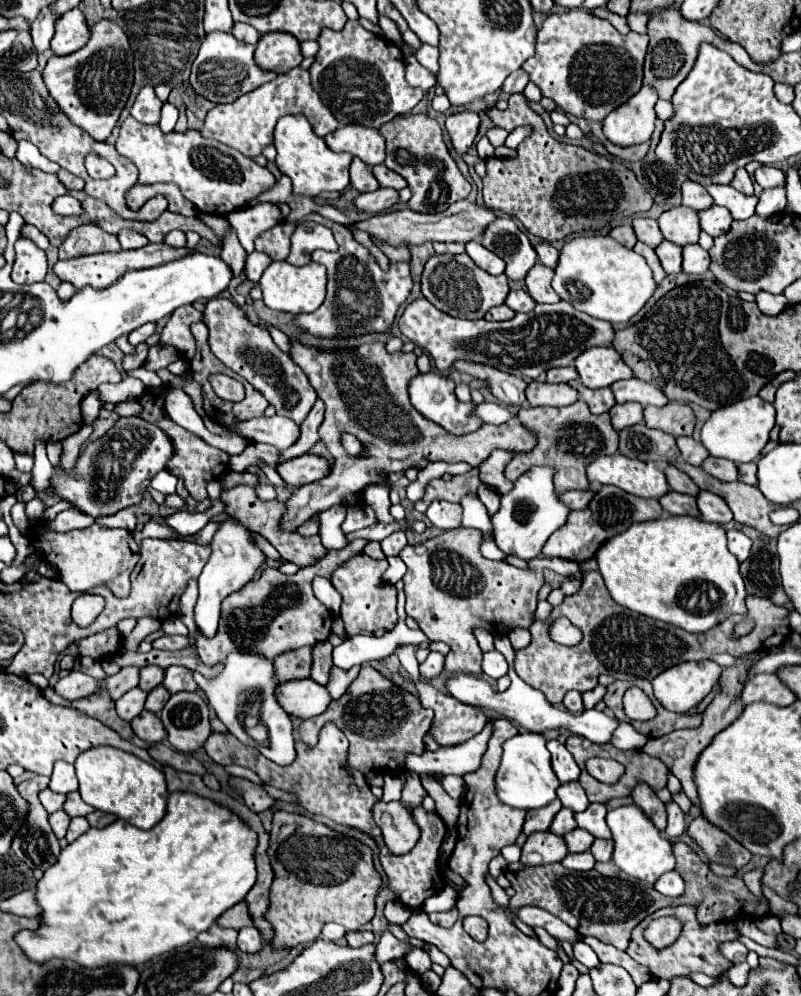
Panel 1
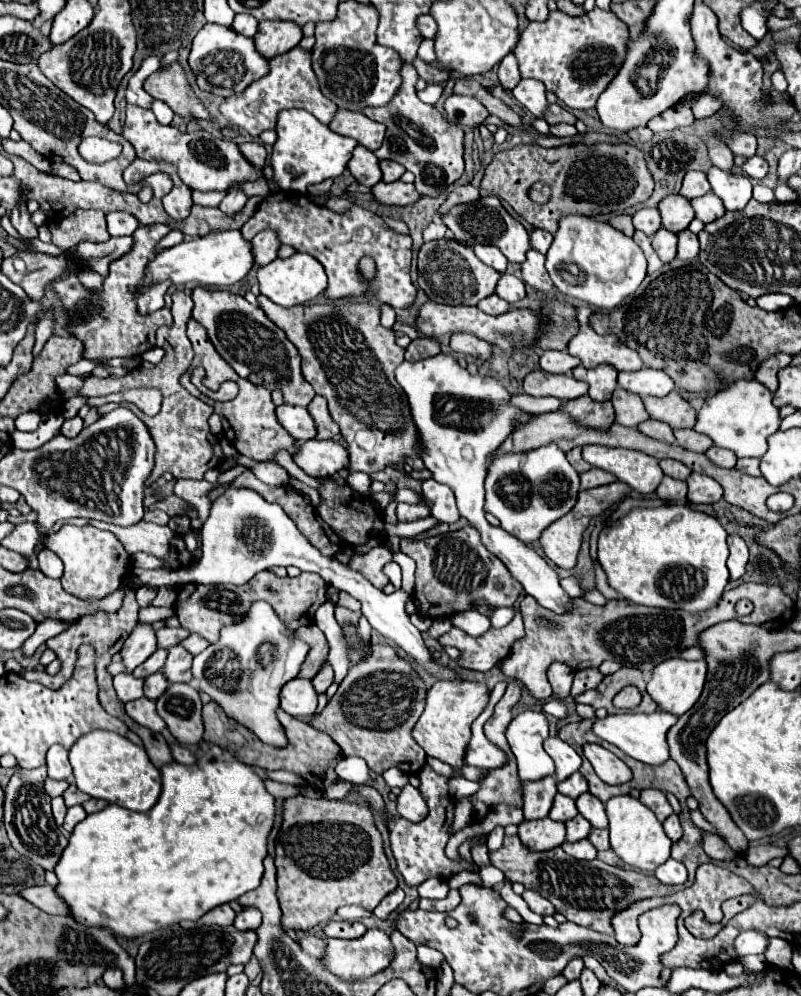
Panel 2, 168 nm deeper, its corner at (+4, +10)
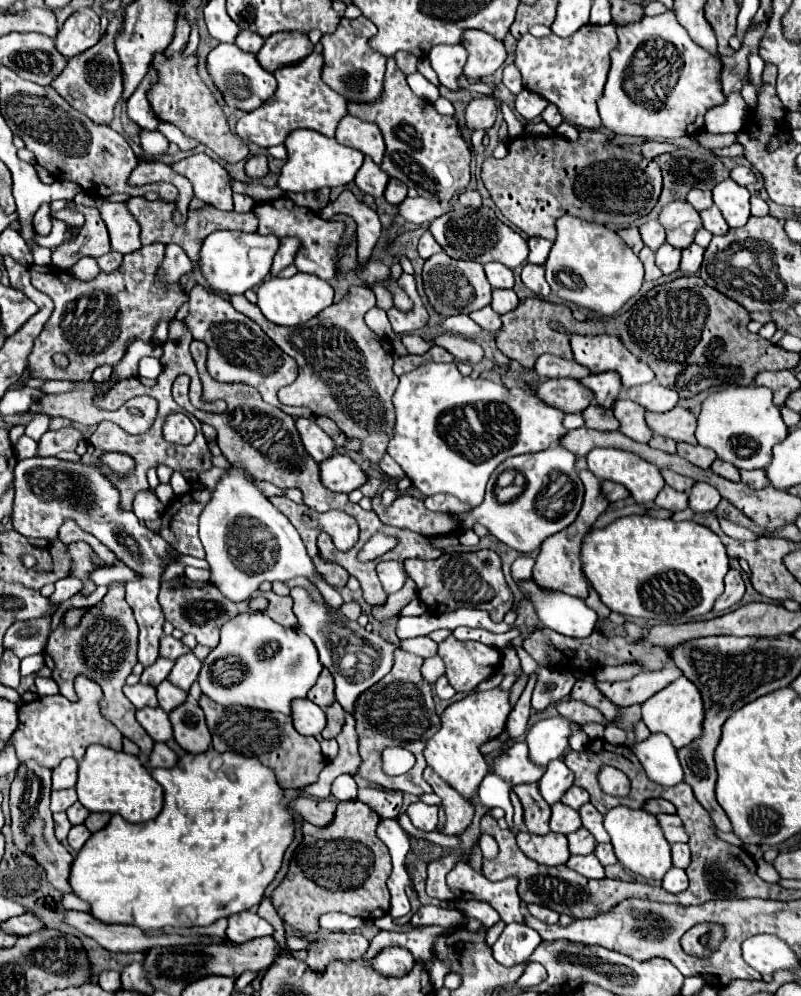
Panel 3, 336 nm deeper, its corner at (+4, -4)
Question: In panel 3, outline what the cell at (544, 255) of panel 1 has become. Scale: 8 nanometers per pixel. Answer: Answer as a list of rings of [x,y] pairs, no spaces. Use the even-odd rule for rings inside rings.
[[[535,236],[535,238],[527,238],[527,246],[529,246],[529,258],[527,258],[527,260],[529,260],[531,264],[545,264],[553,242]]]

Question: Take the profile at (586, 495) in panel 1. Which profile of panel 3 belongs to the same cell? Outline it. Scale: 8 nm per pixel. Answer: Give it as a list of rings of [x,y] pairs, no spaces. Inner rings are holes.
[[[603,482],[601,490],[609,502],[617,502],[617,500],[623,500],[629,496],[629,490],[625,490],[621,484],[615,484],[615,482]]]

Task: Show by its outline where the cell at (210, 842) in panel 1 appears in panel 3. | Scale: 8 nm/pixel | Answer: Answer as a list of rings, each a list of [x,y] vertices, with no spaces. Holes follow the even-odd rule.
[[[207,750],[203,754],[183,754],[177,760],[177,766],[157,768],[151,772],[151,776],[161,784],[164,790],[165,808],[161,810],[161,814],[145,824],[129,824],[121,816],[115,814],[101,832],[91,834],[91,838],[81,848],[79,856],[75,858],[75,862],[71,866],[69,882],[71,882],[73,892],[91,904],[91,912],[97,920],[101,920],[105,924],[133,924],[133,926],[139,926],[141,930],[161,930],[165,926],[185,928],[185,926],[193,926],[193,924],[209,926],[219,918],[229,918],[237,912],[243,912],[243,910],[249,910],[251,906],[257,906],[263,898],[265,888],[273,882],[275,874],[279,872],[279,868],[283,864],[285,850],[289,848],[289,844],[295,838],[295,820],[293,820],[291,810],[285,804],[281,804],[285,792],[279,786],[275,772],[269,766],[261,764],[257,758],[247,758],[247,756],[241,756],[235,752],[219,754],[215,750]],[[215,760],[219,760],[217,768],[213,768]]]

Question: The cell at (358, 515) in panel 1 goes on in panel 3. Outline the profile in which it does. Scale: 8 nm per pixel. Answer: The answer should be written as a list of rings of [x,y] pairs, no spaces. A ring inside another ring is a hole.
[[[553,446],[533,456],[513,456],[513,460],[505,460],[489,478],[485,500],[473,512],[455,514],[455,518],[459,518],[465,528],[481,522],[503,544],[529,554],[537,550],[545,538],[561,532],[577,518],[583,504],[583,482],[575,470],[575,462],[575,454],[563,446]],[[505,470],[515,470],[515,482],[511,494],[503,494],[501,498],[497,494],[497,476]]]

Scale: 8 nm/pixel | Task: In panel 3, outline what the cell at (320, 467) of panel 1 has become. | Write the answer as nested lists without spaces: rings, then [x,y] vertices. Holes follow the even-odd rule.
[[[335,452],[333,458],[325,460],[321,466],[321,482],[333,492],[349,494],[355,488],[361,488],[367,482],[367,474],[361,466],[349,456]]]

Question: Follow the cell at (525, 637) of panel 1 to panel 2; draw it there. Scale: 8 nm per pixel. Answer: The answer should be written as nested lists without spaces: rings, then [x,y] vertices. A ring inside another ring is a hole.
[[[517,610],[513,620],[505,628],[499,628],[499,630],[491,628],[487,634],[473,638],[453,626],[447,634],[439,636],[439,644],[459,648],[463,654],[467,654],[467,668],[487,672],[497,664],[497,660],[505,658],[513,642],[523,636],[525,636],[523,618],[521,618],[521,612]]]

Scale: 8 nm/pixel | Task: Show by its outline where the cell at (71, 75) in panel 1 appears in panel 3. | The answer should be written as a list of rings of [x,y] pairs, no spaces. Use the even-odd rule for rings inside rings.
[[[121,12],[111,18],[109,28],[107,28],[107,36],[101,38],[99,44],[85,50],[83,54],[73,56],[69,60],[67,68],[61,72],[61,76],[57,76],[51,84],[75,110],[83,112],[85,116],[89,116],[97,124],[109,124],[111,122],[113,108],[115,108],[115,104],[123,92],[121,64],[119,64],[119,56],[117,56],[115,46],[113,46],[115,32],[119,30],[119,26],[121,26]]]

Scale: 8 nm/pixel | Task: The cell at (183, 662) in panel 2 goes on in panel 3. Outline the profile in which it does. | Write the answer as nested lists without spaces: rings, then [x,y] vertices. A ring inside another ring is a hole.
[[[187,652],[175,660],[175,666],[169,674],[169,680],[173,680],[173,684],[179,688],[189,690],[191,684],[197,680],[199,670],[201,670],[201,662],[197,660],[197,656],[193,652]]]

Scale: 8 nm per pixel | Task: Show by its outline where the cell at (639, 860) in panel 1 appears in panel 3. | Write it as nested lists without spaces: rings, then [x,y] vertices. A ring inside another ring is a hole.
[[[615,806],[605,814],[605,830],[611,836],[611,844],[619,862],[635,874],[641,874],[651,880],[661,880],[671,868],[671,846],[665,840],[661,826],[657,824],[655,814],[647,810],[633,810],[627,806]]]

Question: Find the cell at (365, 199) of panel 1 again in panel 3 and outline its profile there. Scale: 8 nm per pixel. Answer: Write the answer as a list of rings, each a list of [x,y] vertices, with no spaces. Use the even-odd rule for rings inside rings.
[[[405,198],[403,204],[399,206],[399,214],[413,224],[429,224],[433,222],[437,216],[449,212],[451,206],[445,202],[437,202],[437,200],[427,200],[427,198]]]

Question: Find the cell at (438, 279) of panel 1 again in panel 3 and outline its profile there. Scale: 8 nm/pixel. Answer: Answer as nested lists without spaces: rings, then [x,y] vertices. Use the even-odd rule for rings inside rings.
[[[445,252],[431,256],[423,266],[423,288],[429,298],[429,304],[441,314],[441,316],[453,316],[453,314],[469,314],[473,310],[479,310],[487,304],[491,304],[491,286],[487,282],[485,270],[477,262],[465,262],[465,260],[453,260]]]

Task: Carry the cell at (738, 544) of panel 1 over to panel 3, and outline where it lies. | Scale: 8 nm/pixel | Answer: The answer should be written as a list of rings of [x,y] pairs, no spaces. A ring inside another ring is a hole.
[[[729,570],[727,576],[725,576],[725,590],[723,594],[719,596],[719,600],[715,602],[713,606],[713,612],[721,612],[721,610],[727,610],[731,608],[733,604],[737,604],[745,594],[745,584],[743,584],[743,576],[741,572],[737,570]]]

